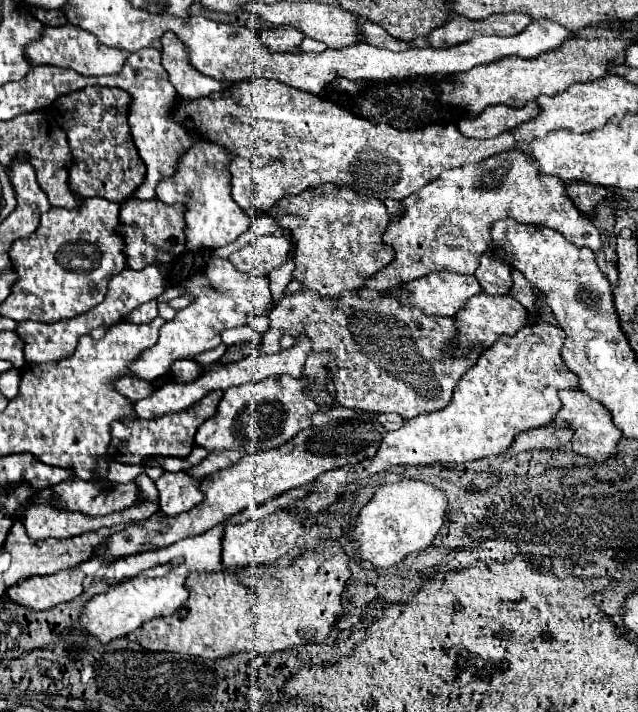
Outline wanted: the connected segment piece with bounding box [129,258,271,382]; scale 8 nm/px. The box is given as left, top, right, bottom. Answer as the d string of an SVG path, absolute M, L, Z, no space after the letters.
M211 258L203 272L193 274L187 280L173 280L169 264L155 262L155 266L161 270L161 274L169 280L171 286L181 288L183 292L191 294L193 302L179 310L177 316L171 322L165 322L161 326L161 334L155 346L143 350L135 360L129 364L129 372L141 380L155 380L169 372L169 366L179 358L193 358L197 354L203 354L207 350L213 350L221 344L219 332L233 326L245 326L247 316L251 314L263 314L271 302L269 292L269 280L267 276L253 276L237 270L231 260L227 258Z

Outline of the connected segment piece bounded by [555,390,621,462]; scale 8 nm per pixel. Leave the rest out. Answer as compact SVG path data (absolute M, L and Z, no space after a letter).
M561 390L559 398L563 402L563 408L559 410L555 420L567 420L573 426L573 430L575 430L573 450L581 456L587 456L587 458L595 460L595 462L603 462L607 456L615 454L621 430L613 426L607 410L603 410L603 406L599 406L599 402L595 402L593 398L589 398L581 390Z

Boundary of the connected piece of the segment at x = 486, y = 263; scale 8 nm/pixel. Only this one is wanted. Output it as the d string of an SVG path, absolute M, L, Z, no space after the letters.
M491 252L483 254L475 276L487 294L507 294L507 290L511 288L511 268Z

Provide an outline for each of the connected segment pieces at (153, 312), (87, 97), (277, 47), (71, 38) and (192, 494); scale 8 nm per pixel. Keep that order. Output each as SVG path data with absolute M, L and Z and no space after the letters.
M151 300L143 306L137 306L131 314L125 316L125 320L133 322L133 324L145 324L145 322L151 322L155 316L157 316L157 302Z
M85 86L83 90L61 96L53 102L51 108L59 120L59 126L67 132L73 156L73 164L67 168L69 188L79 198L99 196L121 204L143 184L145 164L139 158L137 146L131 138L127 118L121 118L121 112L127 116L129 100L129 94L119 88Z
M275 26L269 30L259 30L261 42L273 52L299 52L299 44L305 34L293 26Z
M65 24L59 28L45 26L43 38L39 42L31 42L31 46L27 46L27 58L31 58L31 62L35 62L35 66L53 64L53 66L61 66L61 68L71 68L83 76L119 74L119 70L123 68L123 62L127 60L127 54L129 52L125 52L125 50L107 48L93 34L89 34L87 30L77 28L73 24Z
M185 470L181 472L163 472L155 482L159 490L159 504L161 516L173 518L181 512L187 512L203 502L203 492L199 490L199 478L193 478Z

